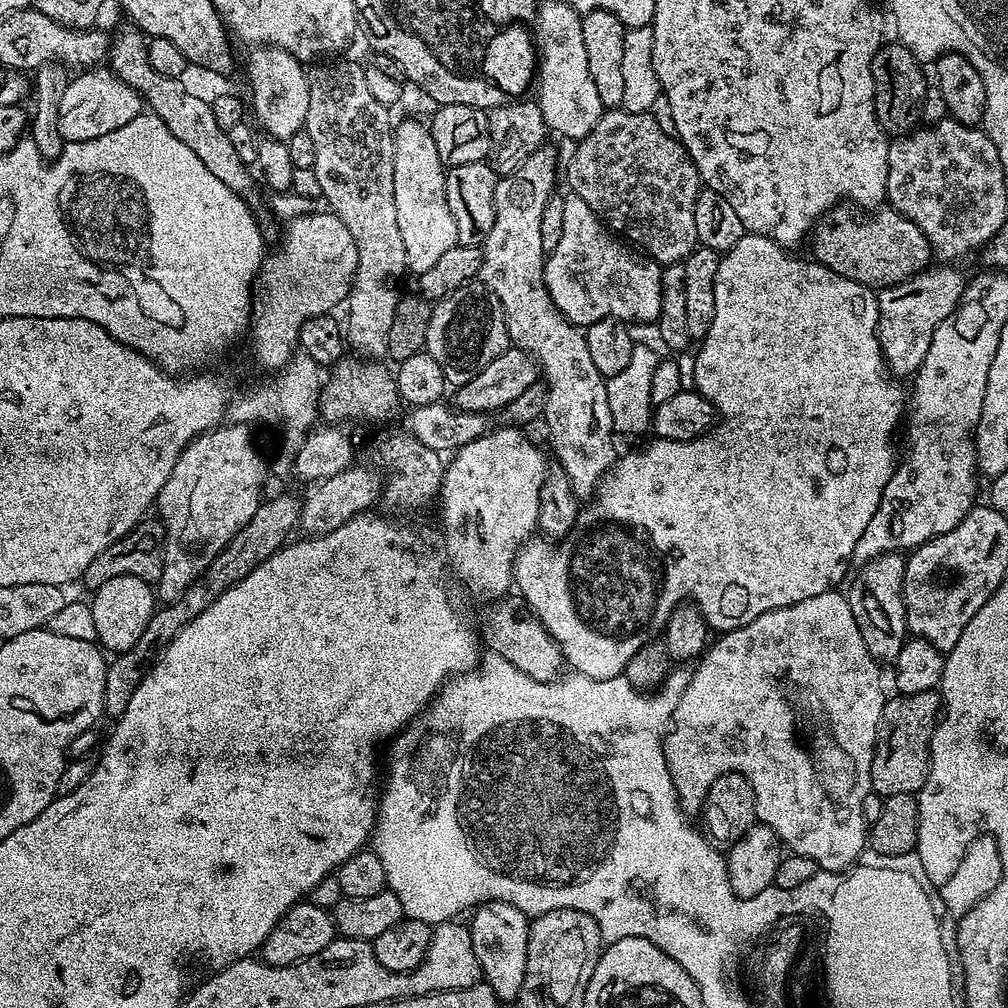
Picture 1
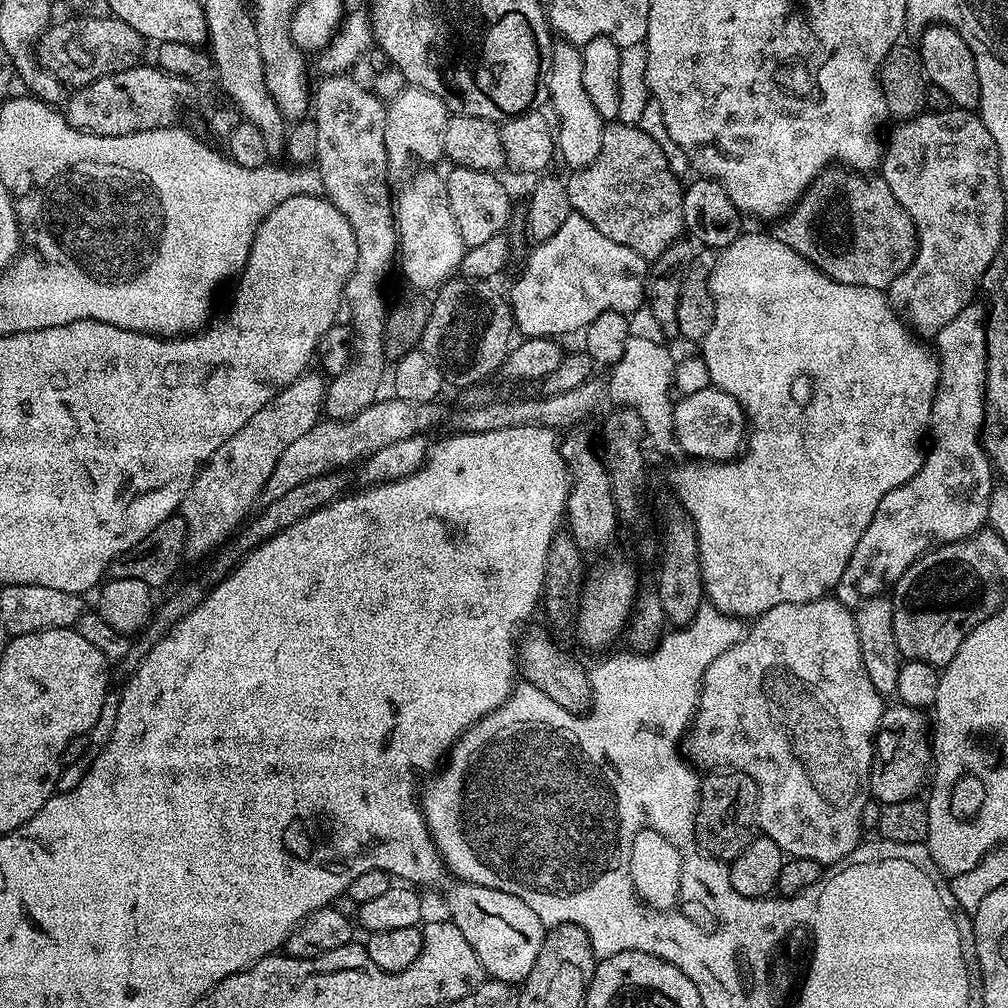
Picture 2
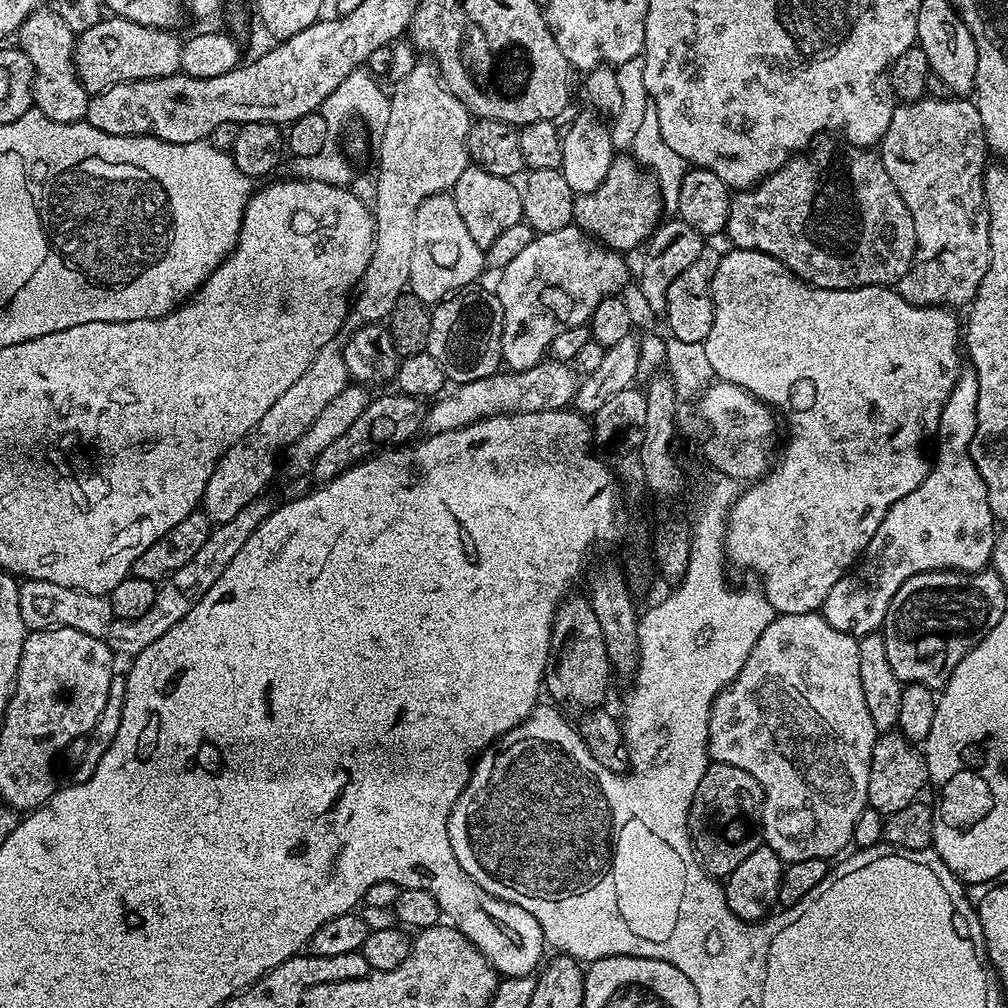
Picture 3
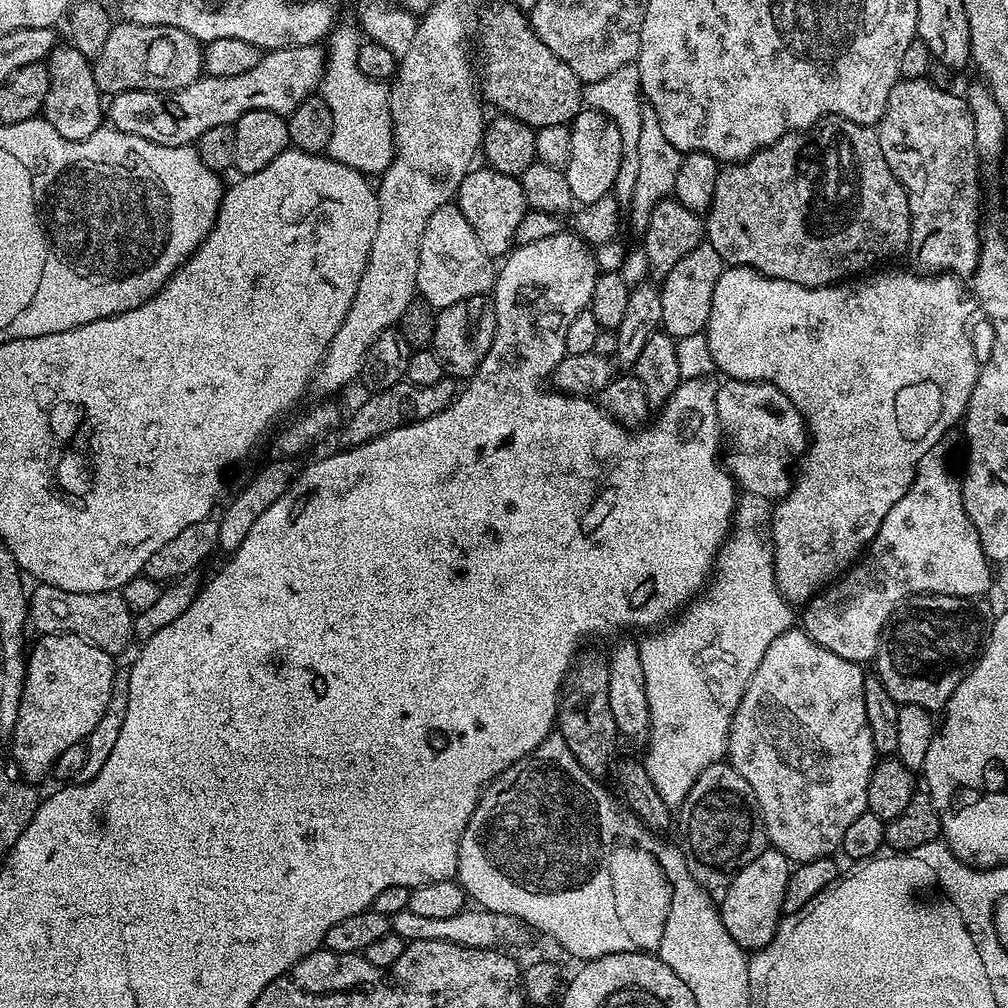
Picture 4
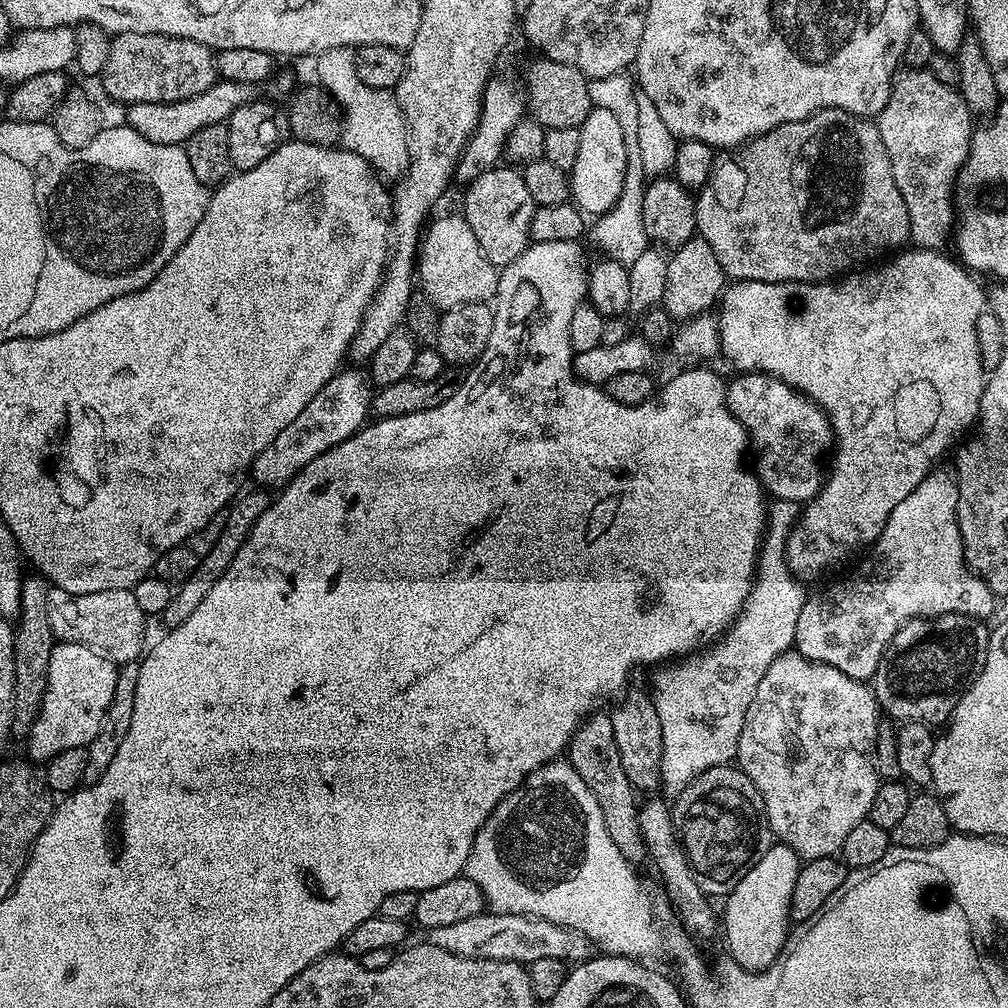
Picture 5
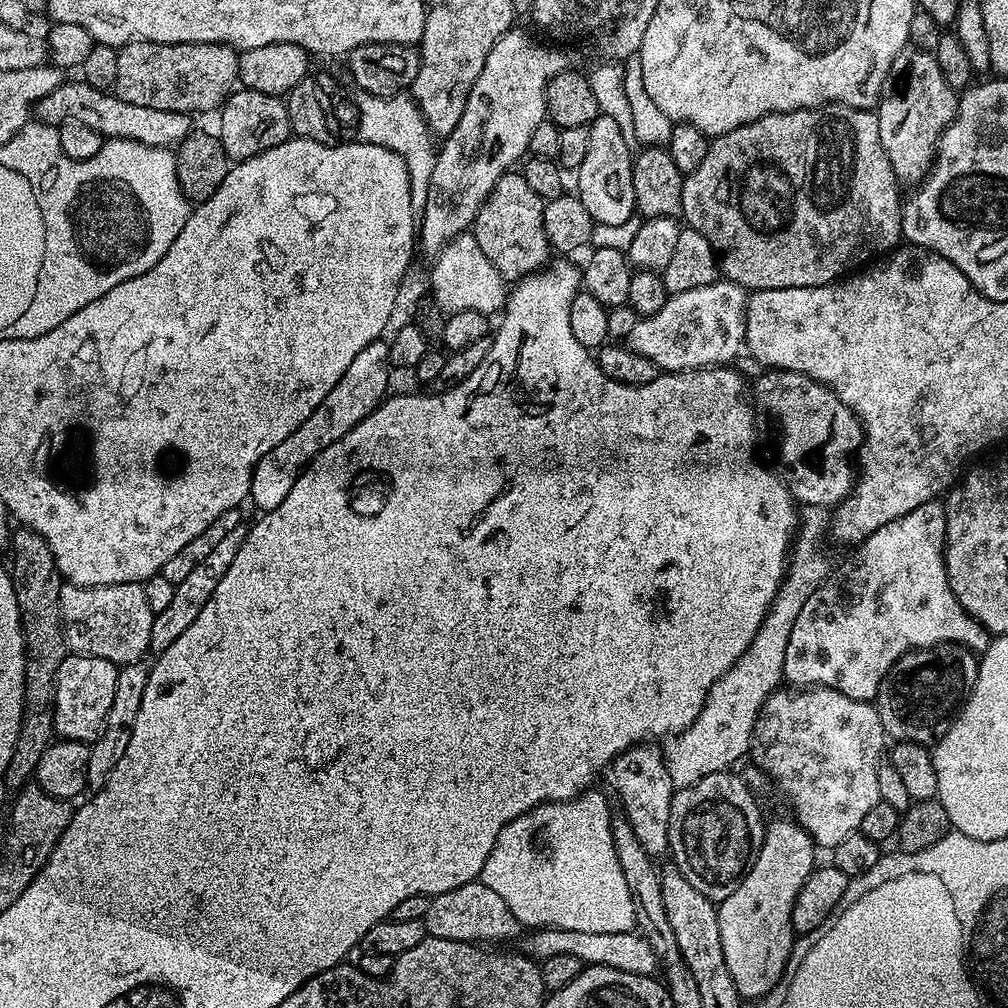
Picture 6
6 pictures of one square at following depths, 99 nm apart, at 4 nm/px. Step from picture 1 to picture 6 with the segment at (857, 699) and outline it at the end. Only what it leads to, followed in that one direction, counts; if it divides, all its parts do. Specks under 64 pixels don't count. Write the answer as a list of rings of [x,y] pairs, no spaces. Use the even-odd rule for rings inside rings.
[[[819,686],[784,691],[774,691],[766,698],[756,720],[750,756],[756,759],[755,767],[769,781],[773,780],[777,790],[788,799],[791,815],[804,827],[806,834],[810,834],[817,849],[831,850],[842,842],[842,838],[850,838],[850,834],[860,829],[870,806],[881,799],[876,765],[881,763],[880,751],[886,743],[884,727],[875,703],[846,698],[846,694],[838,690]]]

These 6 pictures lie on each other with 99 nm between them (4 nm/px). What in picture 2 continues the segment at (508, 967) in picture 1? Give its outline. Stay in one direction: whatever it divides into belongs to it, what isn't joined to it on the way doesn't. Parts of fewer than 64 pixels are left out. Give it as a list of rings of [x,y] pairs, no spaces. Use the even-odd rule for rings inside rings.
[[[456,882],[448,892],[448,912],[452,923],[462,930],[466,942],[474,946],[478,962],[482,962],[485,973],[491,979],[517,986],[524,983],[530,970],[534,970],[534,962],[538,962],[546,926],[538,914],[534,914],[534,910],[522,902],[522,898],[514,898],[514,894],[506,894],[490,886]]]

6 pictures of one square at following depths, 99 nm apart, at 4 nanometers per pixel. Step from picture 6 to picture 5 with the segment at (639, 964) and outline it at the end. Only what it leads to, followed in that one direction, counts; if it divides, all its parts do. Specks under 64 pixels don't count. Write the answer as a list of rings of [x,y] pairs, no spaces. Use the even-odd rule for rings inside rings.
[[[485,910],[479,916],[454,922],[451,926],[434,926],[427,929],[427,943],[438,946],[438,950],[450,950],[462,958],[479,960],[501,960],[530,965],[538,958],[558,958],[565,962],[583,962],[593,955],[594,946],[581,932],[558,926],[537,916],[506,914]]]

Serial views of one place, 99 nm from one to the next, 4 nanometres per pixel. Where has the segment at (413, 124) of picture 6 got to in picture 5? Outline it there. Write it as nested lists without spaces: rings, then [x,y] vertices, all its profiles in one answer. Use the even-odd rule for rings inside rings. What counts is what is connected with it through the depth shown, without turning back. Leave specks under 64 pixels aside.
[[[334,46],[334,50],[326,50],[315,57],[316,76],[321,88],[327,90],[333,98],[340,103],[340,110],[344,113],[344,129],[340,135],[343,147],[349,152],[366,158],[370,167],[376,169],[381,177],[399,178],[408,168],[408,127],[404,121],[404,115],[395,95],[387,88],[371,88],[362,82],[356,73],[356,48],[346,46]]]

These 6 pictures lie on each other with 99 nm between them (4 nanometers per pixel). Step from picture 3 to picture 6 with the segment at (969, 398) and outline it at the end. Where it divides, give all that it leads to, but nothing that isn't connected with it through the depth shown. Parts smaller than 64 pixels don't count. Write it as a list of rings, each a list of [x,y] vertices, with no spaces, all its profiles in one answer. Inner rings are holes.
[[[934,499],[910,510],[910,514],[902,514],[902,518],[894,518],[894,522],[886,522],[886,526],[874,530],[874,534],[870,534],[865,540],[861,540],[858,547],[853,551],[857,552],[849,560],[842,561],[840,569],[837,572],[835,569],[829,574],[818,586],[818,590],[814,590],[814,594],[810,594],[810,598],[806,598],[806,603],[802,605],[802,611],[798,613],[798,618],[794,622],[794,630],[790,630],[790,642],[786,642],[784,680],[787,683],[792,683],[789,685],[795,686],[797,689],[813,686],[833,688],[842,694],[846,694],[846,698],[872,702],[875,701],[880,692],[882,678],[886,678],[890,669],[907,652],[915,652],[917,648],[932,648],[935,644],[960,644],[964,648],[971,648],[977,654],[983,654],[988,649],[989,632],[960,605],[958,598],[954,598],[954,590],[950,590],[950,582],[944,565],[944,546],[946,544],[946,514],[944,509],[945,505],[939,499]]]

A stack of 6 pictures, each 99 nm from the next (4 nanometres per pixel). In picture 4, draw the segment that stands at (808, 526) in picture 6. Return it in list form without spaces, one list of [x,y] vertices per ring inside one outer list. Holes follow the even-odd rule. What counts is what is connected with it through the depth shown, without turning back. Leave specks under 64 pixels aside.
[[[744,492],[736,501],[736,525],[716,553],[714,575],[707,585],[706,594],[693,599],[675,619],[639,641],[650,714],[648,753],[642,756],[642,763],[650,774],[650,782],[654,782],[662,796],[662,802],[669,806],[679,806],[684,801],[704,768],[725,759],[732,719],[750,678],[754,678],[754,670],[758,670],[758,662],[762,662],[770,642],[793,627],[793,605],[784,599],[776,584],[772,537],[756,525],[767,525],[771,521],[773,507],[773,501]]]

